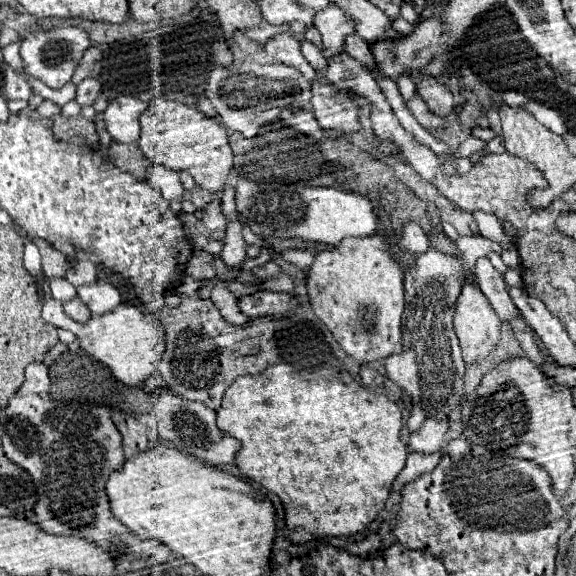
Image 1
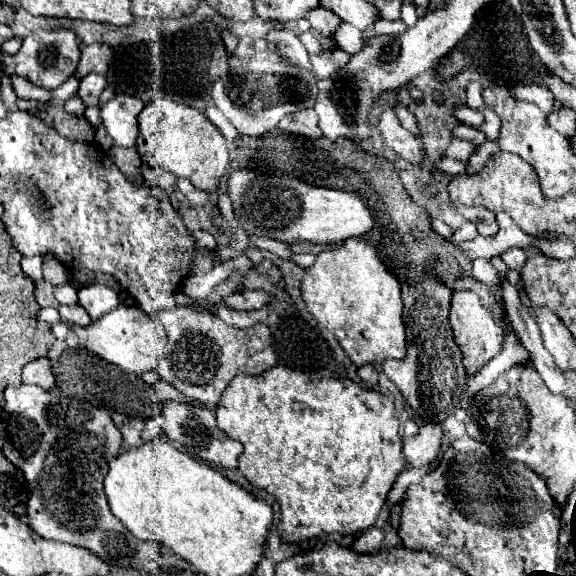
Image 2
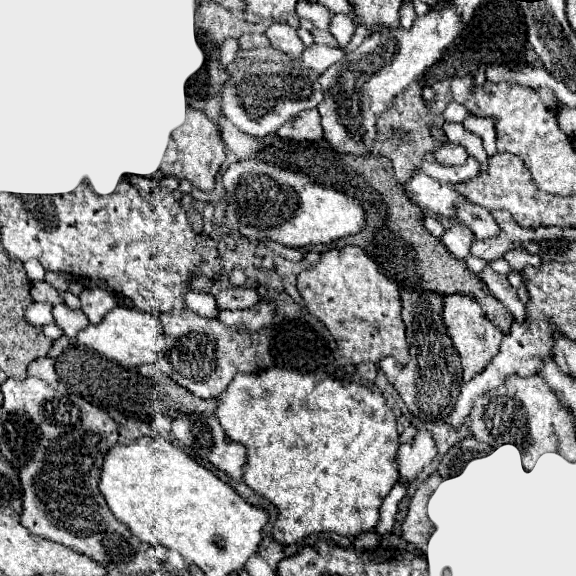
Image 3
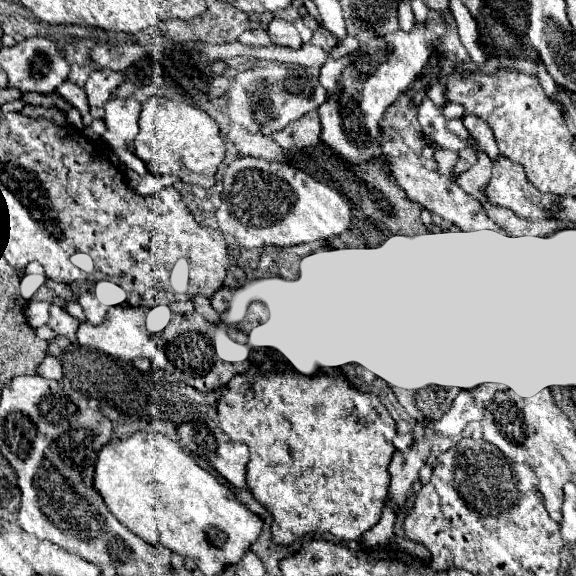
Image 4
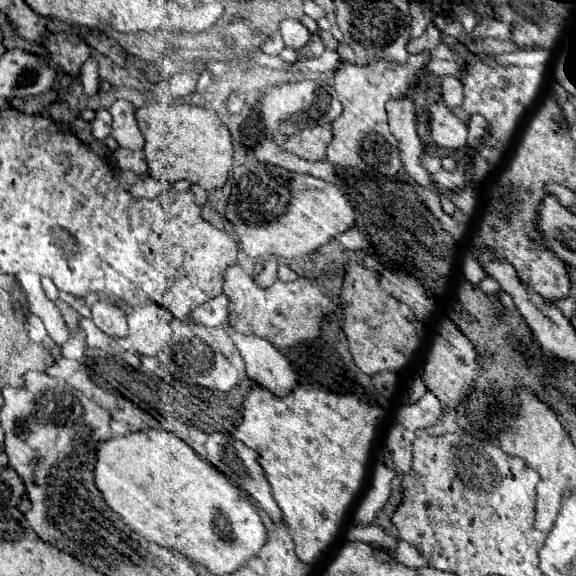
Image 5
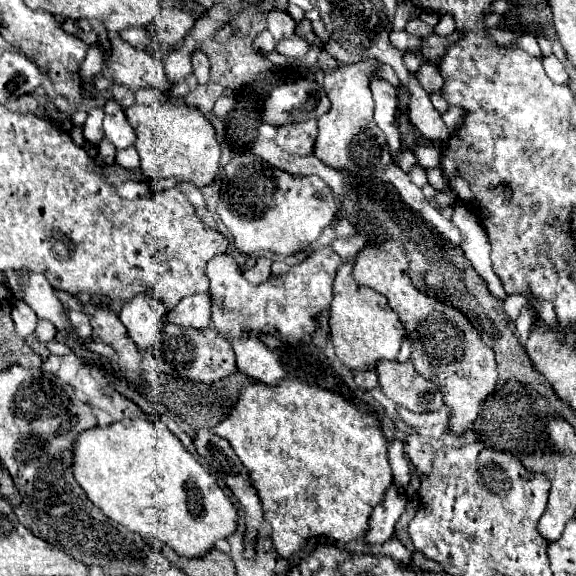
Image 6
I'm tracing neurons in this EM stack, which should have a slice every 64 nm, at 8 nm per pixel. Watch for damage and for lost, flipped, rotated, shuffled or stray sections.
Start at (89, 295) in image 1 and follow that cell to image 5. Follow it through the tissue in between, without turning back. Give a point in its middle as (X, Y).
(112, 320)

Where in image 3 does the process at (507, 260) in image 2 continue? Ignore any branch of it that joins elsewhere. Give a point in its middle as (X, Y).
(518, 259)

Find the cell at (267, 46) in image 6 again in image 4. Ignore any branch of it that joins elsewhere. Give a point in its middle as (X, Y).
(255, 38)

